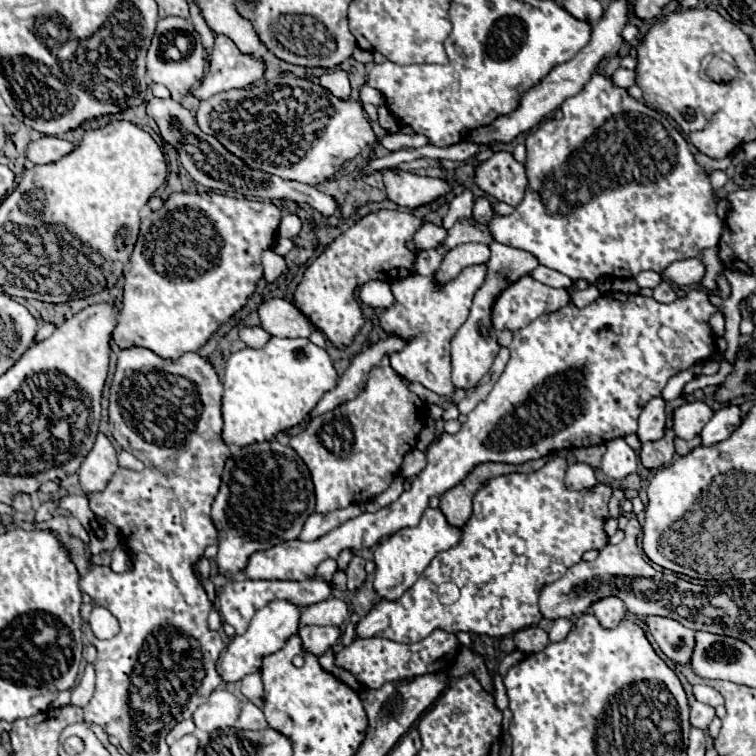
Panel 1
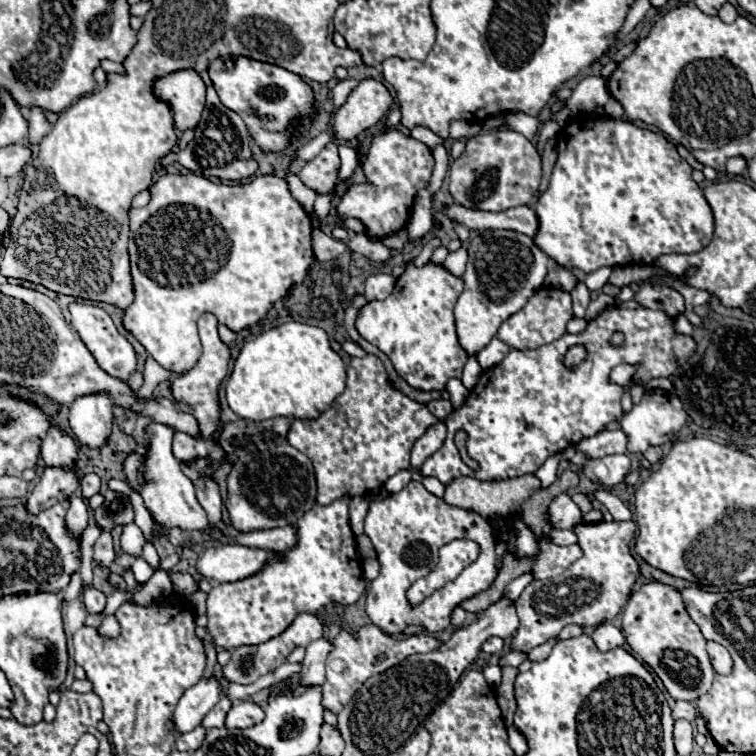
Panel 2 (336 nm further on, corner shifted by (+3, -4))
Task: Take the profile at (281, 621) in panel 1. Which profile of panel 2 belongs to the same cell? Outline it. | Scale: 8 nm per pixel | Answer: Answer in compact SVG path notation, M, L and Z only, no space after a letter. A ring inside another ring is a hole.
M217 677L201 679L197 685L189 687L179 699L173 715L175 733L179 735L185 731L193 731L197 725L201 725L203 715L207 715L207 711L211 711L211 707L219 703L221 695L223 695L223 687Z

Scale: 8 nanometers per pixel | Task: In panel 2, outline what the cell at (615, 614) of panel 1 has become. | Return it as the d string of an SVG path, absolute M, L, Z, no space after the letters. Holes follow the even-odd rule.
M605 621L605 623L601 623L595 631L593 631L593 641L595 641L595 645L601 649L601 651L609 651L609 649L613 649L613 647L619 647L619 645L623 645L625 643L625 637L623 637L623 633L621 633L621 629L619 627L615 627L613 623L609 623L609 621Z

